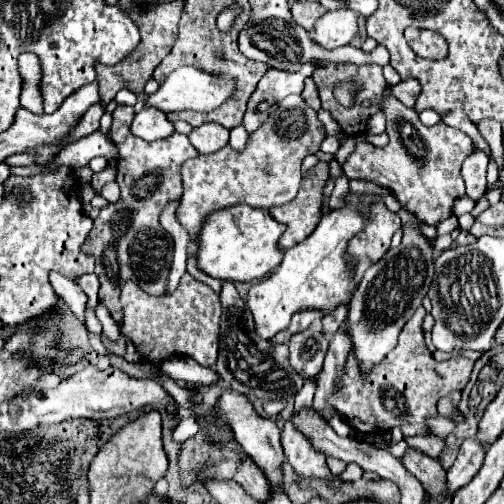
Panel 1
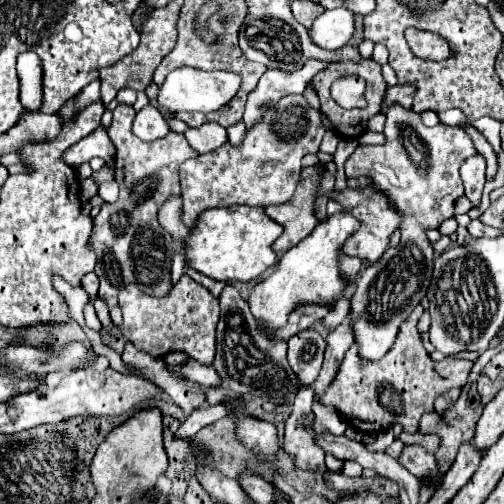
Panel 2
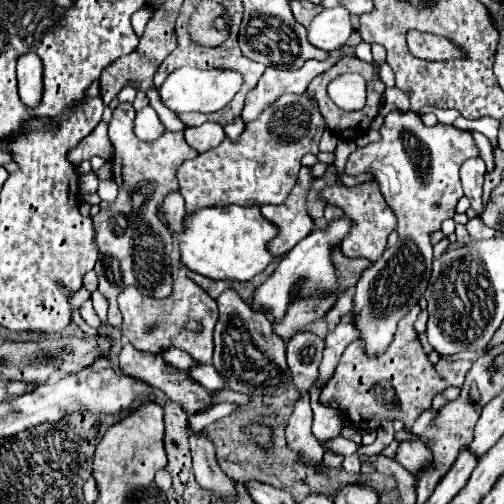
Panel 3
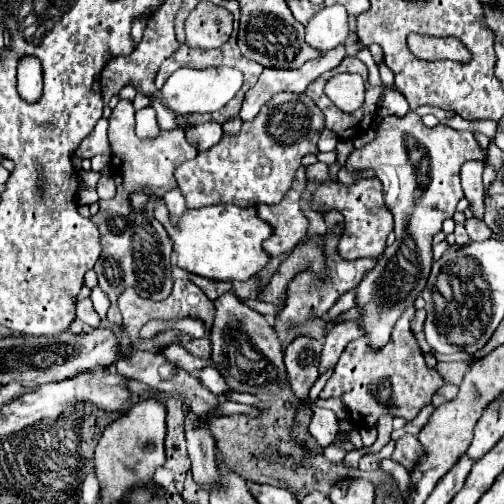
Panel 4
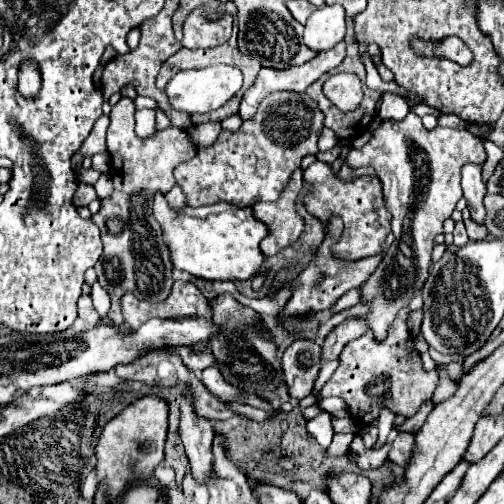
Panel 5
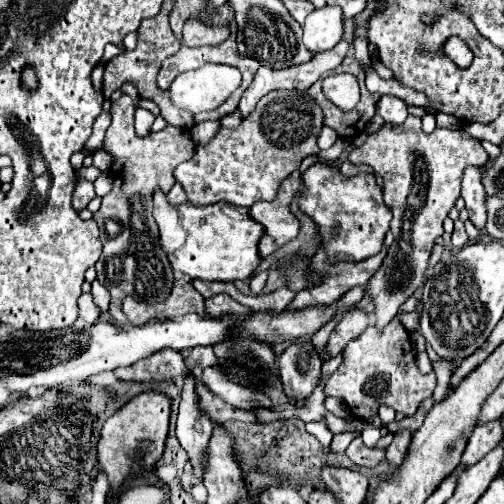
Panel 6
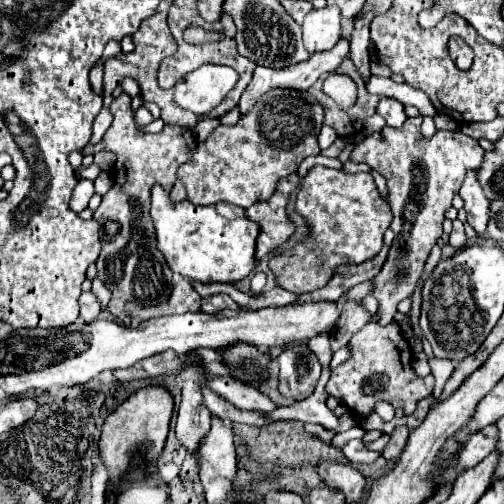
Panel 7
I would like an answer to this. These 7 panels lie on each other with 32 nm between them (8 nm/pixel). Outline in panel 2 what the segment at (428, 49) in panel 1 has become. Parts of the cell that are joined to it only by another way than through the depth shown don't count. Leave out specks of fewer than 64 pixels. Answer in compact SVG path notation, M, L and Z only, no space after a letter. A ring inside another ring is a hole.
M408 28L406 30L406 40L408 40L410 50L418 58L424 58L424 60L446 60L446 58L452 56L448 40L444 40L438 34Z

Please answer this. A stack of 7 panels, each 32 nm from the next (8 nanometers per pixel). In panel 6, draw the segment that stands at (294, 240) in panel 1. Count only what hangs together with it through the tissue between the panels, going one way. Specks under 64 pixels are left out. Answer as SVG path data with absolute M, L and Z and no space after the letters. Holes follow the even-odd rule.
M292 172L282 184L274 200L270 202L256 202L250 206L248 214L252 220L264 226L264 234L258 242L258 254L262 258L276 252L280 246L296 238L298 234L298 220L290 212L290 200L298 194L302 182L300 172Z

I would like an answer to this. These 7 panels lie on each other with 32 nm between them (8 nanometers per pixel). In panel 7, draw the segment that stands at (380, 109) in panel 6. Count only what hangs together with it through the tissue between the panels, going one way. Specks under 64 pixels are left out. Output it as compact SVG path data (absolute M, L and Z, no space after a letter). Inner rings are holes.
M382 98L380 100L378 114L382 114L386 118L388 126L392 126L392 128L400 128L404 124L404 120L406 120L404 106L398 100L392 100L392 98Z

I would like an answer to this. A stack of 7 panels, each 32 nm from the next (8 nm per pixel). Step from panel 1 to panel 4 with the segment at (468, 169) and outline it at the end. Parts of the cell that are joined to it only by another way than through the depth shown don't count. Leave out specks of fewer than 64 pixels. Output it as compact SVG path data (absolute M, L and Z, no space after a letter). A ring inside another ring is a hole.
M468 162L464 164L460 176L462 176L462 188L464 188L464 198L470 202L470 210L474 212L474 218L482 220L484 218L484 184L482 184L482 170L484 162Z

